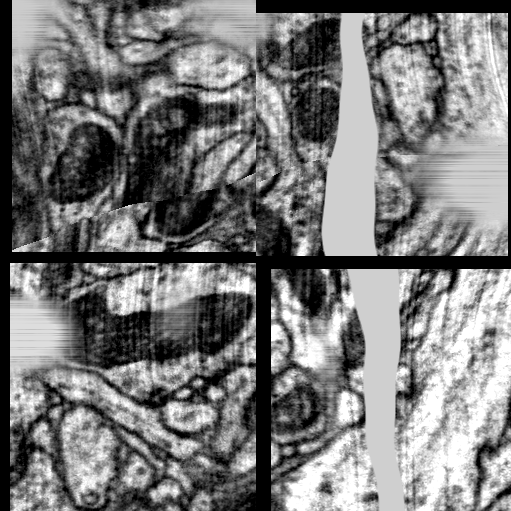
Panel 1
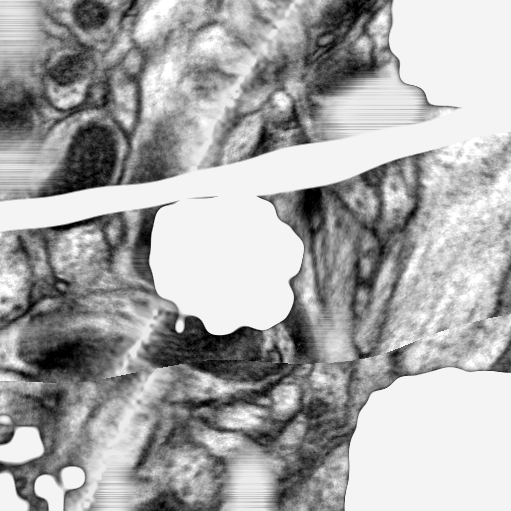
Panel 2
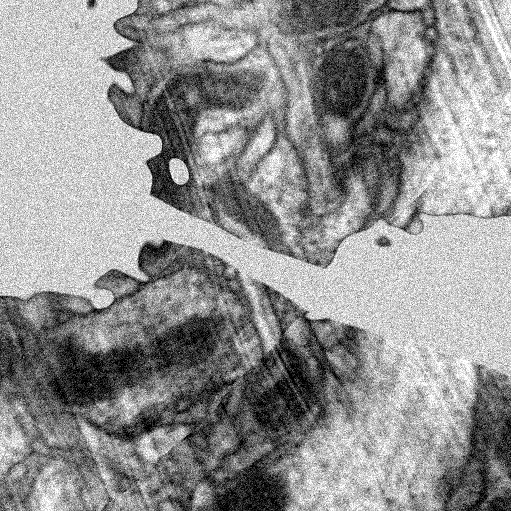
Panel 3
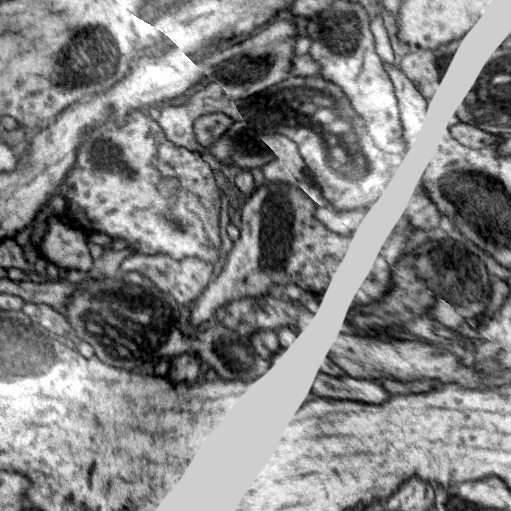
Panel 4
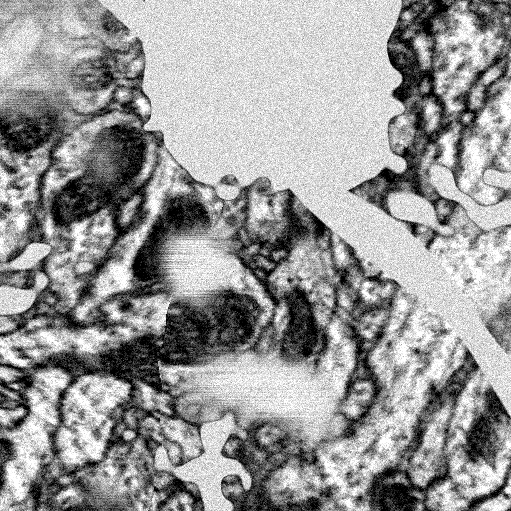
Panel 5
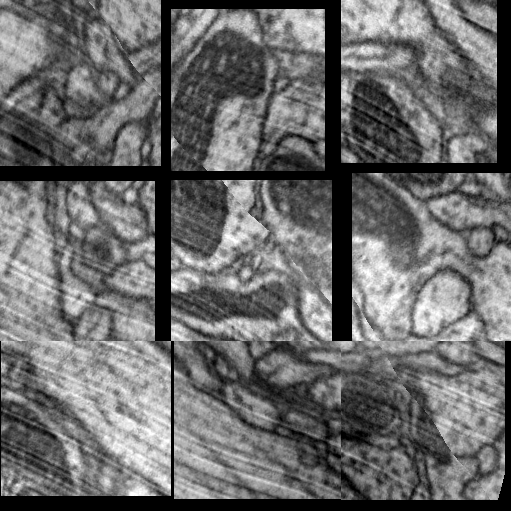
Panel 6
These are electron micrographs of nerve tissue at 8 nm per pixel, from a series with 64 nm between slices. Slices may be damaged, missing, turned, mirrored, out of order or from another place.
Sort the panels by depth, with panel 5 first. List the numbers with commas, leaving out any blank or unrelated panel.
5, 2, 6, 1, 3, 4

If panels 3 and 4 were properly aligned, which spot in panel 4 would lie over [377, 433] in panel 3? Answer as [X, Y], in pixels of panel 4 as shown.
[134, 431]

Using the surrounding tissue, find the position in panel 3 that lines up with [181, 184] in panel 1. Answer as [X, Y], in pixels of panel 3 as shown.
[197, 169]

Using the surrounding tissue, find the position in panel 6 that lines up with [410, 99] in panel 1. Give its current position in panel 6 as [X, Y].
[370, 466]

